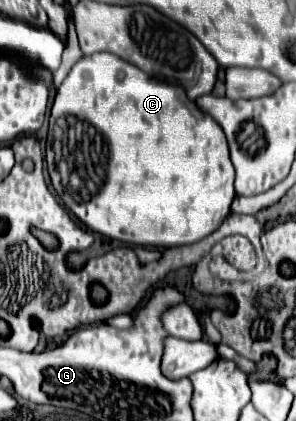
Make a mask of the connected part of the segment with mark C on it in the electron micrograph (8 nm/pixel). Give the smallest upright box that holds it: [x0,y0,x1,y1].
[45,53,234,247]

